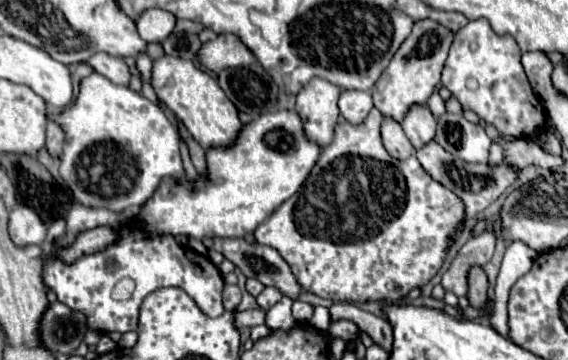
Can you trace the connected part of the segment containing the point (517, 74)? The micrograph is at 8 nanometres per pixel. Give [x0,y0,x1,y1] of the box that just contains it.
[442,18,546,138]

